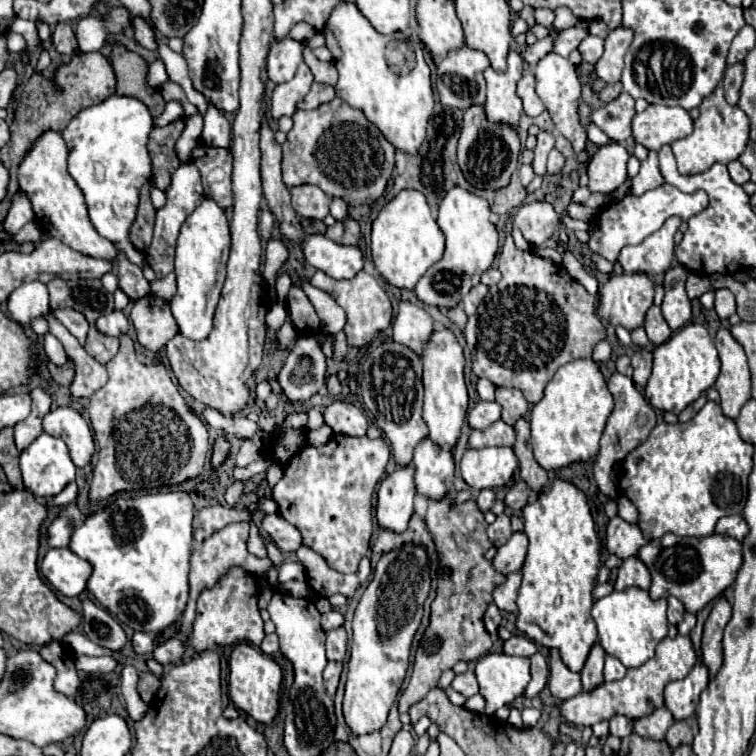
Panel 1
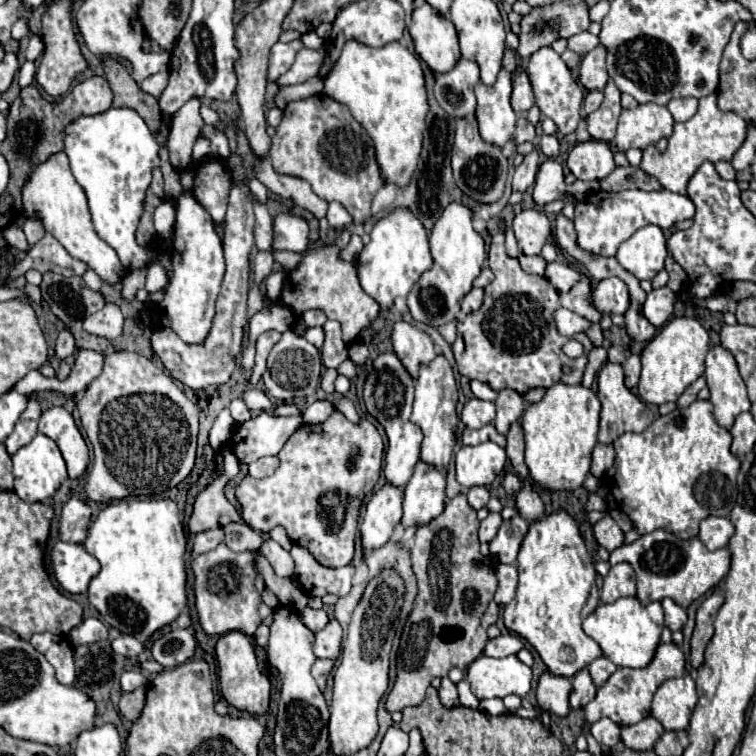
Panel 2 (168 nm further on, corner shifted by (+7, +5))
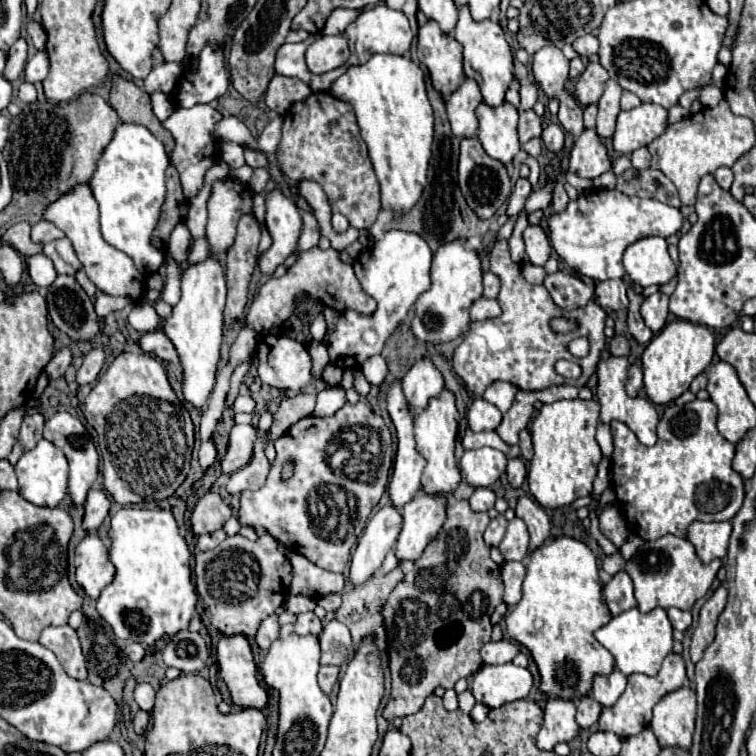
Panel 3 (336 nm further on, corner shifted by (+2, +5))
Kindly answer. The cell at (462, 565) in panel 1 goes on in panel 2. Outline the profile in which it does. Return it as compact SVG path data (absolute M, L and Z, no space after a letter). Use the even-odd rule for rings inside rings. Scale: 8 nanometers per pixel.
M458 494L446 504L444 512L430 522L430 526L420 526L416 532L412 568L420 592L402 632L396 664L398 676L386 698L388 712L420 704L426 688L436 676L448 676L452 666L464 670L482 654L488 642L480 620L496 592L498 580L488 558L480 554L478 524L480 520L476 518L476 510L468 504L464 494Z

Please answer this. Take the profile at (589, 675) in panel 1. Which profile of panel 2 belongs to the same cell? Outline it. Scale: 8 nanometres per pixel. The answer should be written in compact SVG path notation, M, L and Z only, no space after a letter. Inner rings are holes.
M582 668L578 674L572 676L572 694L570 694L570 706L582 708L596 696L596 686L590 678L588 668Z

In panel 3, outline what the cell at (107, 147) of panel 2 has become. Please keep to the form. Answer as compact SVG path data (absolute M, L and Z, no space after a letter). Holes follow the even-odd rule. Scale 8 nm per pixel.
M119 124L89 182L101 210L101 232L105 242L125 252L145 276L157 272L165 262L165 254L151 244L151 234L165 202L167 166L169 156L165 154L163 144L145 126Z

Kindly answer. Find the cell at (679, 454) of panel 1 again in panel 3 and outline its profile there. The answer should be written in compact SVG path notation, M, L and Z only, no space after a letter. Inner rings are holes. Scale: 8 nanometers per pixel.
M693 400L683 408L671 404L657 424L657 444L643 446L637 436L623 424L611 422L613 434L613 490L617 494L619 506L625 512L629 530L639 538L653 542L665 534L675 534L685 538L687 526L695 520L699 522L723 522L731 520L743 502L743 478L731 468L735 456L735 446L727 442L717 430L717 406L711 400Z

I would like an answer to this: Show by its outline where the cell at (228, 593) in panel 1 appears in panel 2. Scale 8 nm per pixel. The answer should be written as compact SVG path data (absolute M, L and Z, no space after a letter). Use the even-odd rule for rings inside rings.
M220 544L216 550L200 554L192 560L192 572L196 576L194 594L200 626L208 636L222 636L226 632L238 630L246 636L252 636L262 624L258 616L260 592L264 590L264 580L252 568L254 552L232 552L226 544Z

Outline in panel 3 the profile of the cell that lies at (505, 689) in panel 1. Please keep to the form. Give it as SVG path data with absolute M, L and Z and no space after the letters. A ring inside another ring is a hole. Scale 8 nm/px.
M513 662L499 666L481 666L473 674L471 694L479 704L495 710L507 702L527 698L533 686L533 676L527 668L519 668Z

